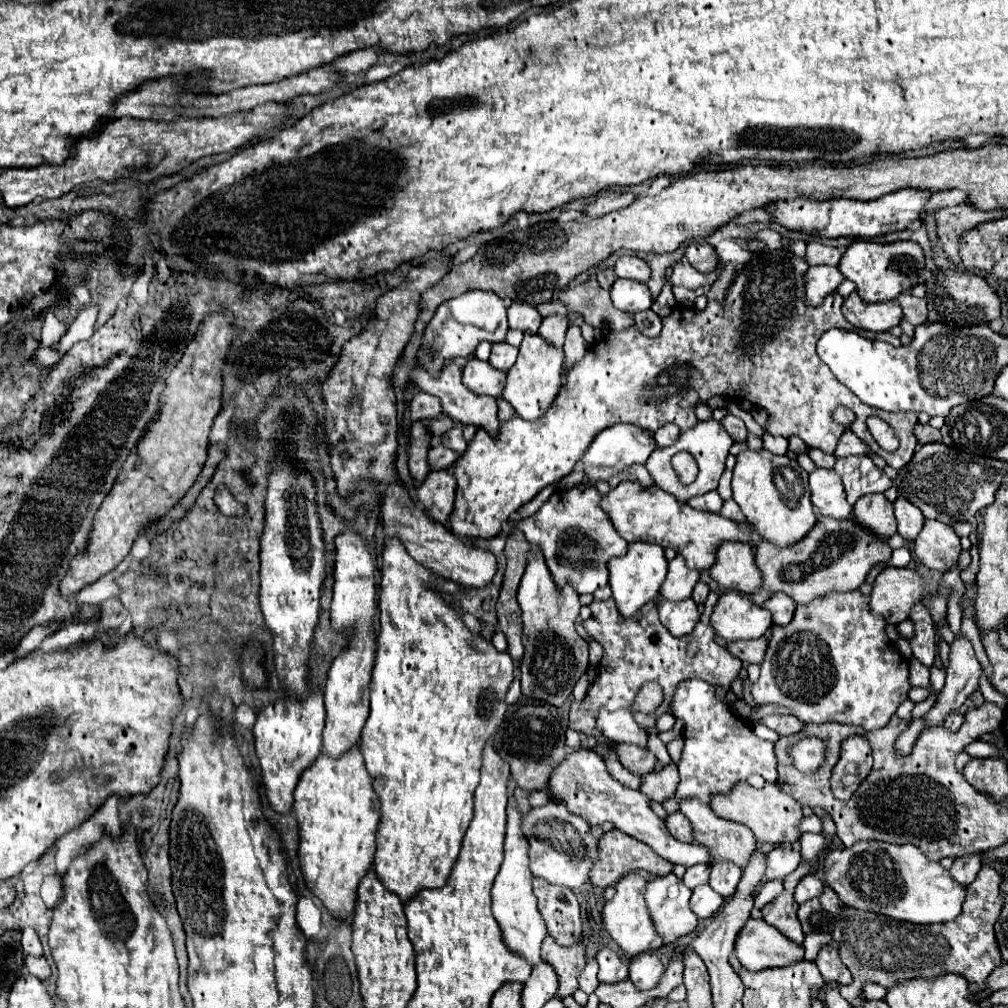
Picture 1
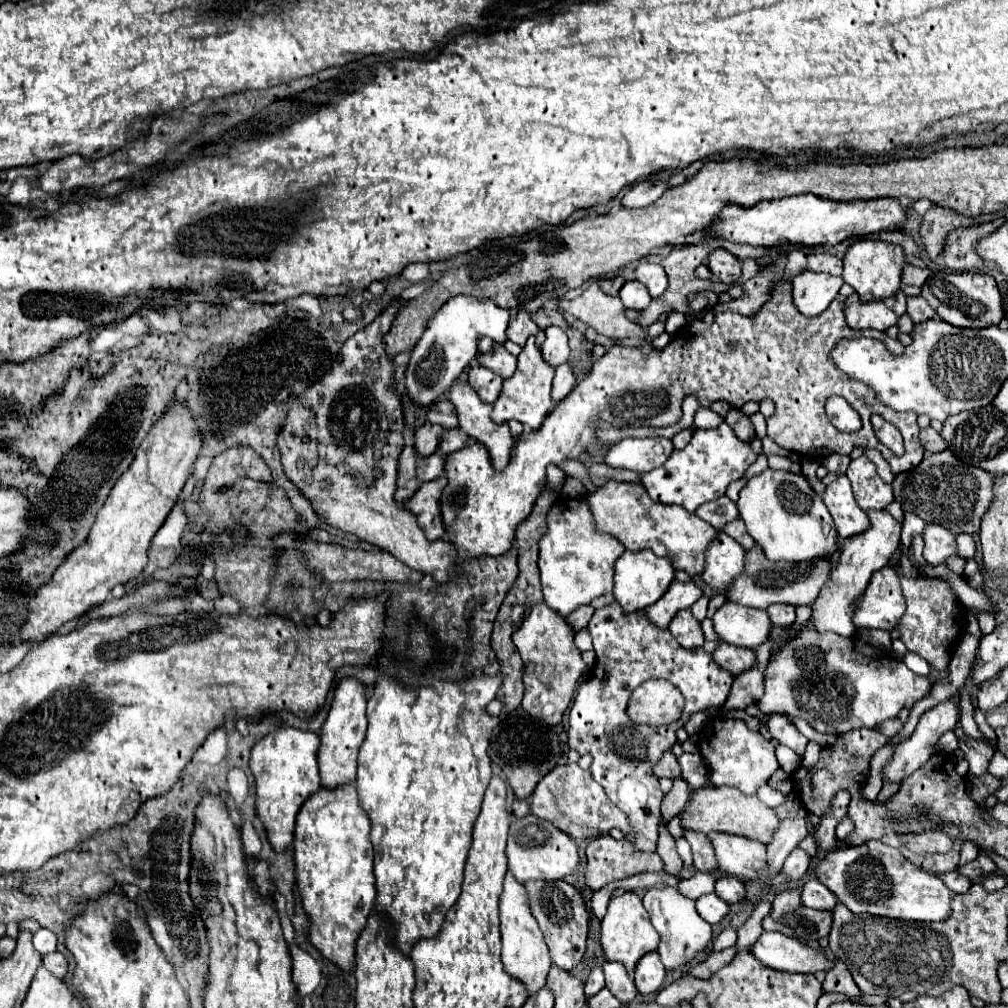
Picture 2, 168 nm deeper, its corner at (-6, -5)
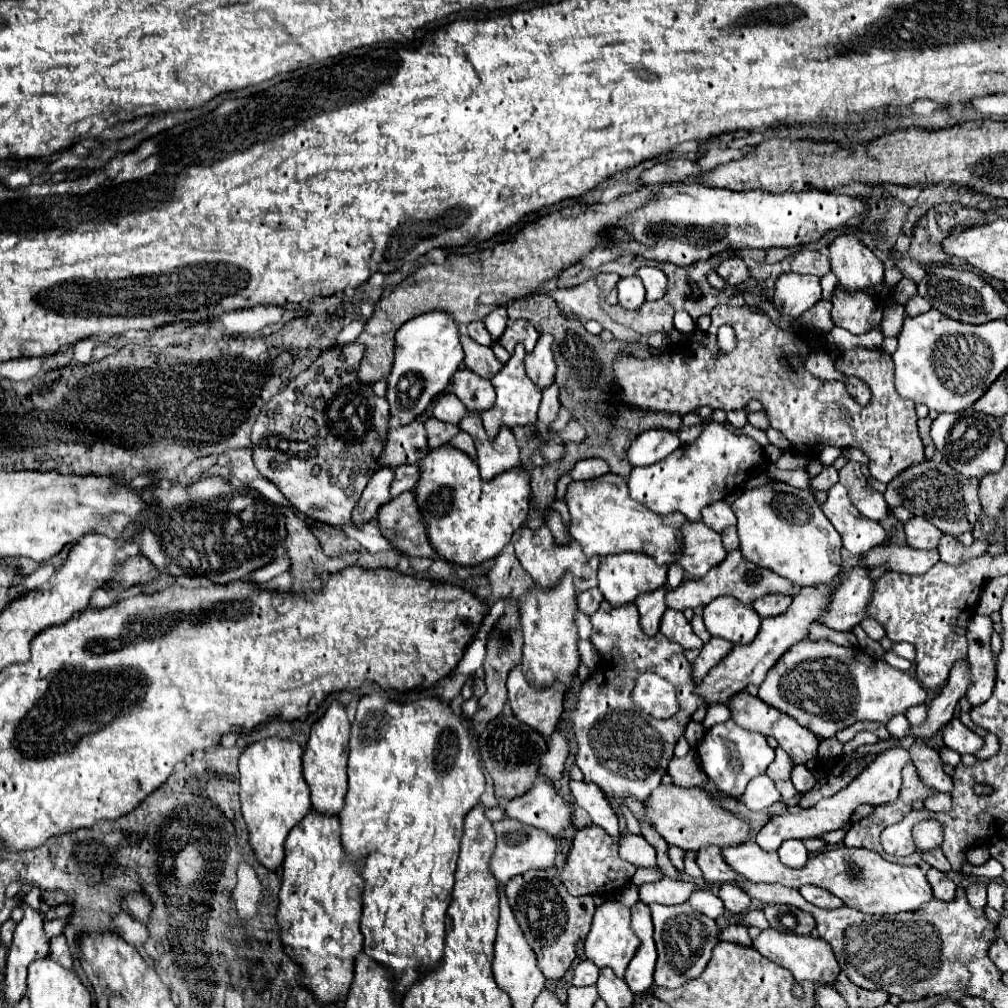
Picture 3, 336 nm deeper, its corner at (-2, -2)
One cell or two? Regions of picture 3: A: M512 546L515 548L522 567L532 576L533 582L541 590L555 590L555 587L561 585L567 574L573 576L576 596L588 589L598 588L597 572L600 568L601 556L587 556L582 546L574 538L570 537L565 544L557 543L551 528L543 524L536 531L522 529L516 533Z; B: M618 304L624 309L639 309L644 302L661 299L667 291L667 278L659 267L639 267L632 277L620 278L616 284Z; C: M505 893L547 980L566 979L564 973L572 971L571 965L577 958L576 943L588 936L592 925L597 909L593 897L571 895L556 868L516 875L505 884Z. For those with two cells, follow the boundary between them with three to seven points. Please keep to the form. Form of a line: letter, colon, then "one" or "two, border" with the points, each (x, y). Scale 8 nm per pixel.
A: one
B: two, border (636, 274), (644, 287), (644, 298), (646, 300)
C: one

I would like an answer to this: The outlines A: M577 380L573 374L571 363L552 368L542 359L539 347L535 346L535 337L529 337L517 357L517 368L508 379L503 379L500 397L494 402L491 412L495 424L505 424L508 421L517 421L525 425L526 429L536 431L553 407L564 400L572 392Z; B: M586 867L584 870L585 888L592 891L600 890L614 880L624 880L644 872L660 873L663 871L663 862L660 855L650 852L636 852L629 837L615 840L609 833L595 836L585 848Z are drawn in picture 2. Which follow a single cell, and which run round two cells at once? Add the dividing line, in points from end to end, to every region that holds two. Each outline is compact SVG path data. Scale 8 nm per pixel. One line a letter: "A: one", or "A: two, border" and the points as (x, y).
A: two, border (555, 369), (550, 390), (551, 402), (554, 405)
B: one

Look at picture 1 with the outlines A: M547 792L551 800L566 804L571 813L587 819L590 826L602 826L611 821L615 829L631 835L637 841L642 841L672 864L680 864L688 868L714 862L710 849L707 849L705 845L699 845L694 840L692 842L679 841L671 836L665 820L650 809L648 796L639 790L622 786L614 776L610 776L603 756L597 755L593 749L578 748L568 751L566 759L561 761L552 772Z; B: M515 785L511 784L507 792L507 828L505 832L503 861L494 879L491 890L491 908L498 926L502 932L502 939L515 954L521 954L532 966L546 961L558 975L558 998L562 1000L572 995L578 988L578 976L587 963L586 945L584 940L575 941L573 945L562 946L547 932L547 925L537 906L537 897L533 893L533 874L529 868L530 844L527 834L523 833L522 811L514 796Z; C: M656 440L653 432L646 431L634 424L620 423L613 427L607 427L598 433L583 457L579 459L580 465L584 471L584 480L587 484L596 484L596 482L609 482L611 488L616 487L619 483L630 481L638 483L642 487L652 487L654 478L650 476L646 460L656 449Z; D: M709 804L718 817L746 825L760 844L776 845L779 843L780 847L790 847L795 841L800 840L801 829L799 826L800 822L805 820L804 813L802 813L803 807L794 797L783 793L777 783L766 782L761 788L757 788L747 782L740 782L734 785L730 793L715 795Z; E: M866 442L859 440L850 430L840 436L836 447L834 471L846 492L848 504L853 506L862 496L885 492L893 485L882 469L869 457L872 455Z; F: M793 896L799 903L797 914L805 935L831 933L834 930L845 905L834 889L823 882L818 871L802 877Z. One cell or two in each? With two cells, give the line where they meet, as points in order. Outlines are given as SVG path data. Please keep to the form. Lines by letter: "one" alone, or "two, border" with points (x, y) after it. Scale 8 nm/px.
A: one
B: two, border (548, 934), (540, 945), (540, 957), (542, 960)
C: two, border (644, 464), (634, 463), (624, 468), (609, 482)
D: one
E: two, border (868, 456), (853, 454), (837, 458)
F: two, border (825, 884), (820, 894), (799, 904)

